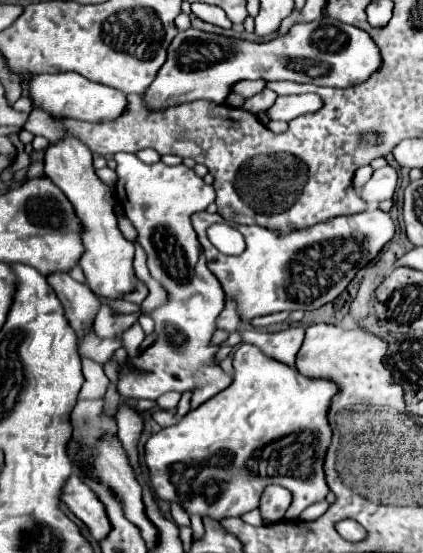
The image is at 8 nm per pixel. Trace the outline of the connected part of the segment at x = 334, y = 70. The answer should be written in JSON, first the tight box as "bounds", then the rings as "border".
{"bounds":[145,18,379,110],"border":[[[333,18],[295,24],[287,34],[269,42],[247,42],[189,28],[179,32],[167,50],[167,62],[159,70],[145,98],[151,110],[191,100],[213,100],[223,104],[241,80],[291,80],[315,86],[349,88],[365,82],[379,68],[379,48],[371,36],[355,26]]]}

